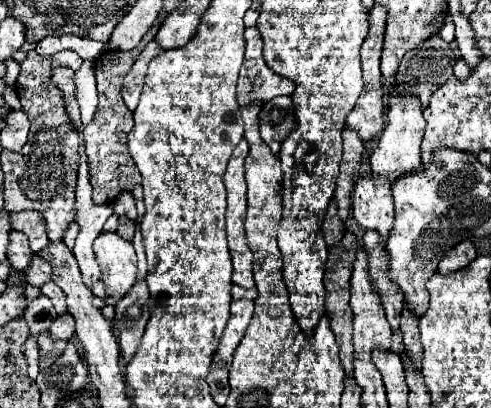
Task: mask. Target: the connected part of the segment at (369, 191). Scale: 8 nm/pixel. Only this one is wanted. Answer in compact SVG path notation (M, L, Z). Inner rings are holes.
M375 174L357 176L353 190L353 218L363 228L373 228L387 240L393 228L393 196L391 182L379 180Z

